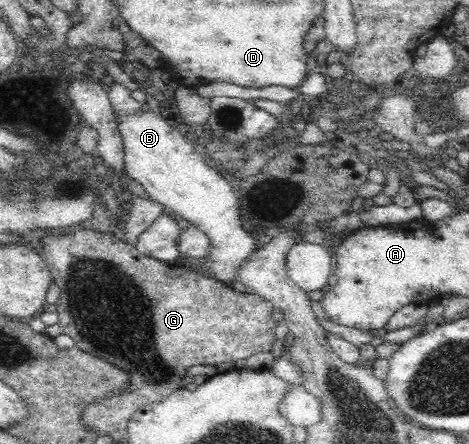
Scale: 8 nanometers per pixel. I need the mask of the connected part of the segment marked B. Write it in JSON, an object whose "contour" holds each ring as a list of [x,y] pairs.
{"contour":[[[158,113],[122,115],[117,125],[125,148],[127,176],[139,182],[159,206],[208,237],[210,254],[199,260],[201,272],[229,286],[239,280],[239,268],[254,254],[256,240],[242,228],[238,192],[230,185],[229,177],[197,152],[190,135],[180,134]]]}

